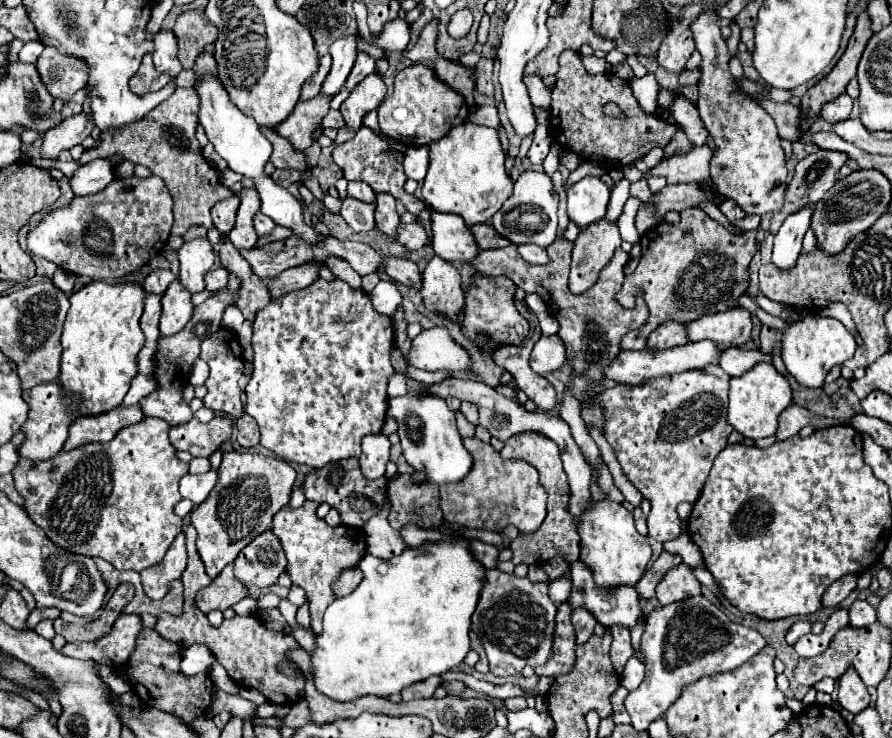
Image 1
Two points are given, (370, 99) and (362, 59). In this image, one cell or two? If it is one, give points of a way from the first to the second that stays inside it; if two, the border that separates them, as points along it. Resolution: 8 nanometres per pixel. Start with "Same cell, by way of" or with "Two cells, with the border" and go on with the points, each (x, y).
Two cells, with the border (347, 92), (354, 90), (354, 88), (360, 82), (362, 82), (362, 80), (364, 80), (366, 76), (372, 75), (373, 73), (377, 73)

